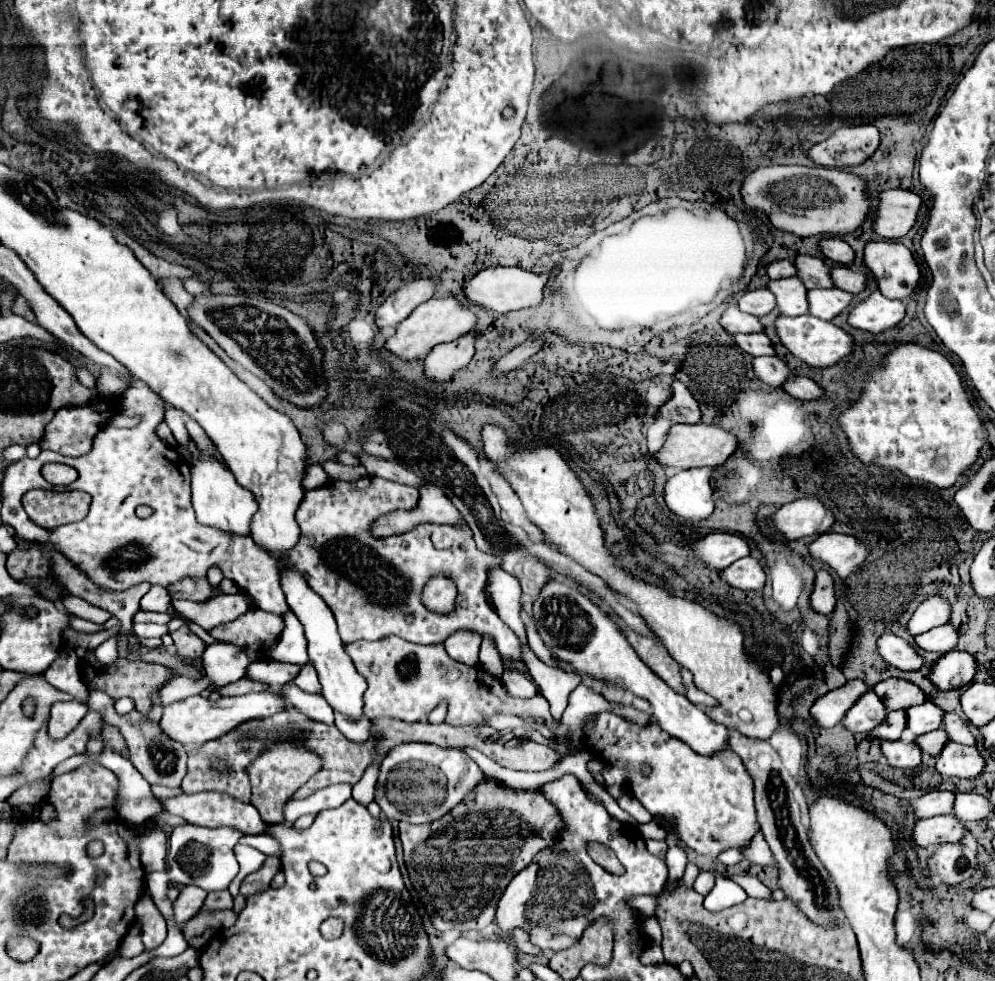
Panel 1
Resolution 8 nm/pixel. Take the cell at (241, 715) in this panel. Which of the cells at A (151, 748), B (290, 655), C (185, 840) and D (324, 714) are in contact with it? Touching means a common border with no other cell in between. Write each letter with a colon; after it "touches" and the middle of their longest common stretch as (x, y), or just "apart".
A: touches (170, 737)
B: apart
C: apart
D: touches (282, 697)

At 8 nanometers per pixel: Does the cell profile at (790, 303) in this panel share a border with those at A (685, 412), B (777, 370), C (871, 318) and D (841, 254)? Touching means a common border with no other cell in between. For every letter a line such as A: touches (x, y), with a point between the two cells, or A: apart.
A: apart
B: apart
C: apart
D: apart

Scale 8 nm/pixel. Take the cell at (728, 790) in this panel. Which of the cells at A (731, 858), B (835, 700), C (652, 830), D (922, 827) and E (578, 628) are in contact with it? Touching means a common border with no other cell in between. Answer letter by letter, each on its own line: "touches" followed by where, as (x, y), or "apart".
A: touches (728, 849)
B: apart
C: touches (672, 831)
D: apart
E: touches (686, 743)

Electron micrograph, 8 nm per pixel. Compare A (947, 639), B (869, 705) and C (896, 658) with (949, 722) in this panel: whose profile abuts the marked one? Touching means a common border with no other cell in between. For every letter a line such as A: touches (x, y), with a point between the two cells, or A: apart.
A: apart
B: apart
C: apart

